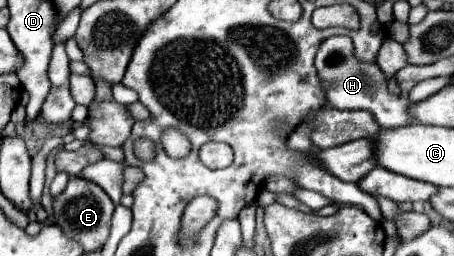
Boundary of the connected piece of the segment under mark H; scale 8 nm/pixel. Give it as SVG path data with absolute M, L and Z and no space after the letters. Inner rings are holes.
M334 36L320 44L314 66L324 86L328 106L348 110L368 110L380 128L398 128L412 122L408 116L408 100L388 90L388 78L374 62L362 62L354 56L354 44L348 36Z

